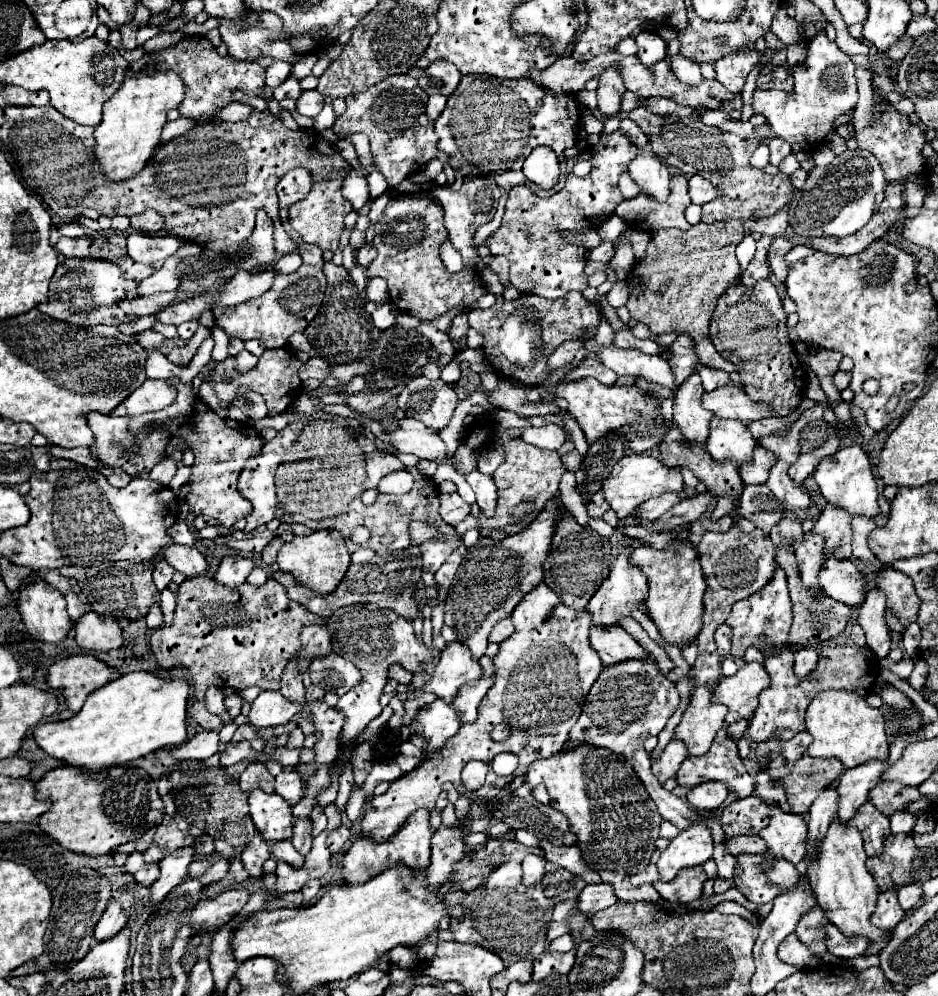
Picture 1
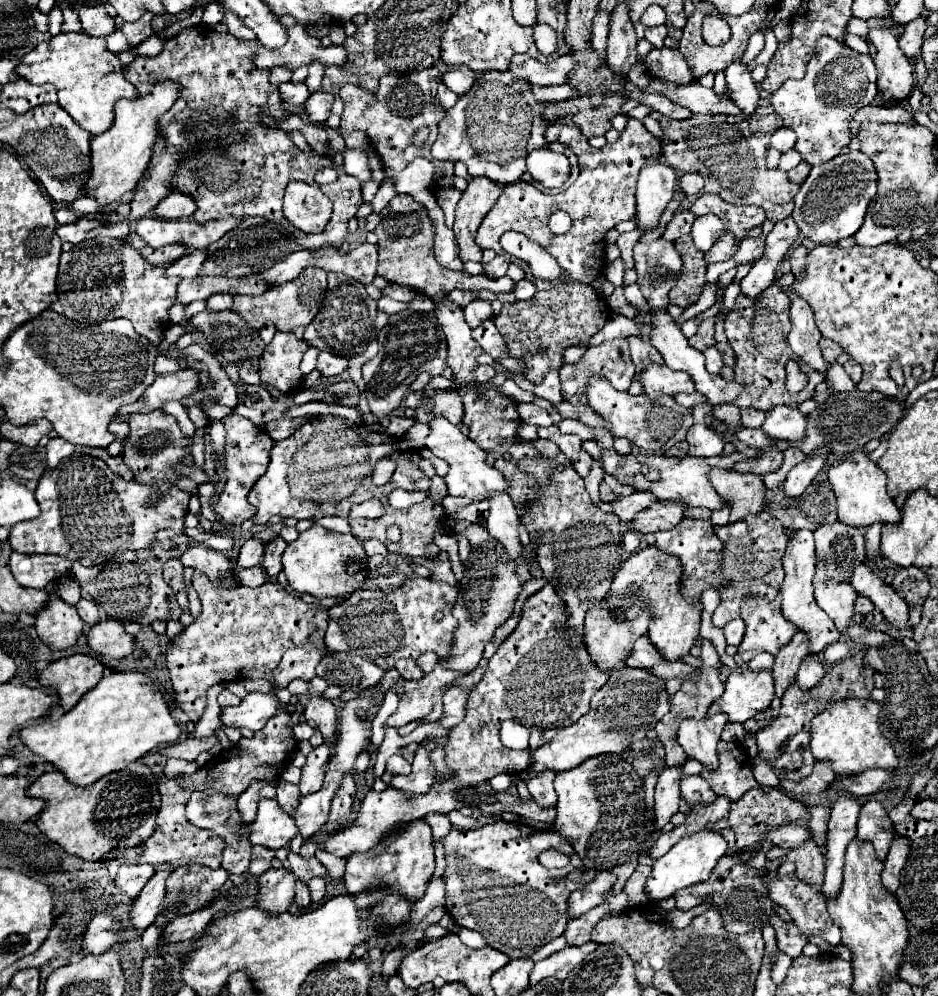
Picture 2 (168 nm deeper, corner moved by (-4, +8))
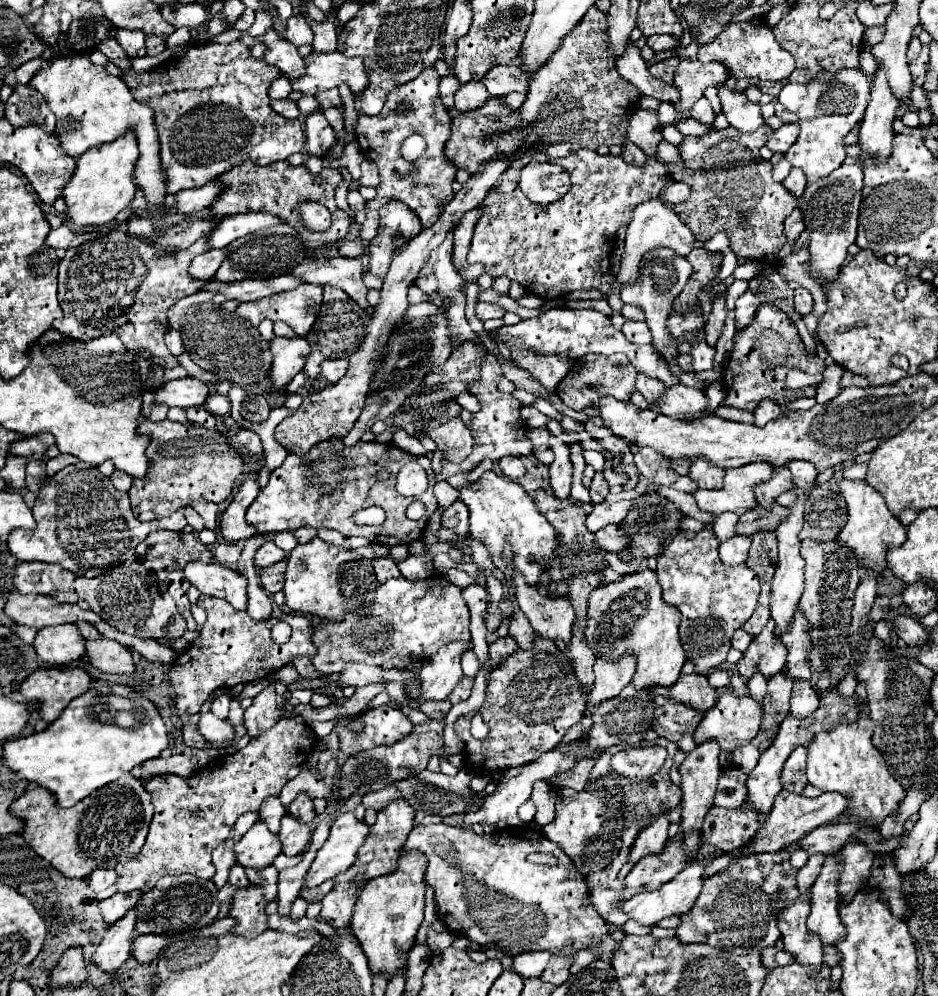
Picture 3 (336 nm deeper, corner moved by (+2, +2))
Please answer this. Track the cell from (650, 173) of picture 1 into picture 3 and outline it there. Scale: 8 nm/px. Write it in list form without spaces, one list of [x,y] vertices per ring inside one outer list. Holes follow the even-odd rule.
[[[661,196],[657,198],[651,198],[651,200],[645,200],[641,204],[635,206],[633,210],[633,218],[631,222],[627,224],[627,238],[625,238],[625,252],[623,252],[623,258],[621,258],[621,270],[617,274],[617,280],[621,284],[627,284],[627,282],[633,282],[637,278],[637,270],[639,270],[639,262],[643,258],[645,252],[657,248],[657,246],[663,246],[663,248],[671,248],[675,250],[679,256],[687,256],[691,250],[693,250],[693,244],[695,244],[695,238],[691,234],[691,230],[687,230],[687,226],[679,220],[679,216],[663,202]]]

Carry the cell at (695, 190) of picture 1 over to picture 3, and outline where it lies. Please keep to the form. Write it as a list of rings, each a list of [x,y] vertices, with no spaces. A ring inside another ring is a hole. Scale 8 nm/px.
[[[673,182],[671,186],[667,186],[665,188],[665,202],[667,204],[681,204],[681,202],[685,202],[687,198],[689,198],[689,194],[691,194],[691,186],[689,184],[685,184],[685,182]]]

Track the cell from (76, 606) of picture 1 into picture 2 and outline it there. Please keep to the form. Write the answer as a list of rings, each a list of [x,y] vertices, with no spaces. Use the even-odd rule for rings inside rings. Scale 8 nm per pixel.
[[[81,598],[81,600],[79,600],[79,604],[77,604],[75,608],[77,608],[77,612],[79,612],[81,620],[83,620],[87,626],[91,626],[91,624],[97,624],[97,622],[99,622],[99,608],[97,608],[97,604],[95,604],[95,602]]]

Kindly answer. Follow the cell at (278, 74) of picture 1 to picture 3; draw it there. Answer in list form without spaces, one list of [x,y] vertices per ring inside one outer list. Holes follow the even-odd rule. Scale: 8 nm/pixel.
[[[279,76],[273,84],[271,84],[271,88],[269,88],[269,96],[271,98],[287,98],[289,96],[289,92],[291,92],[291,82],[285,78],[285,76]]]

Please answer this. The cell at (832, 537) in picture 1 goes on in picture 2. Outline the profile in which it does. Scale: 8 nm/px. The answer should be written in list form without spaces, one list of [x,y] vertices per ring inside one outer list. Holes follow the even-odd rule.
[[[843,522],[823,524],[815,532],[815,554],[827,566],[827,580],[849,582],[853,568],[865,562],[865,536]]]

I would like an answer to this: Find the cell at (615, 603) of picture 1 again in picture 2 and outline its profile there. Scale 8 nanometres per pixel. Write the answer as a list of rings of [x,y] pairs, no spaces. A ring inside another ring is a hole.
[[[601,602],[599,608],[593,608],[585,618],[585,646],[587,646],[587,652],[593,660],[593,664],[597,664],[599,670],[607,670],[611,674],[625,668],[625,660],[627,660],[629,652],[633,650],[635,640],[647,634],[649,618],[651,618],[651,614],[647,610],[643,610],[635,620],[619,622],[613,618],[611,612],[605,610],[605,602]]]

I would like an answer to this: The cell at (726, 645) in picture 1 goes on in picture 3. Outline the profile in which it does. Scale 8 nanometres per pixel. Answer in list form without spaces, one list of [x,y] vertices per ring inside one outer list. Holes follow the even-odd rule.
[[[735,630],[733,638],[731,638],[731,646],[743,652],[743,650],[747,650],[747,646],[749,646],[751,638],[753,638],[753,636],[751,636],[751,634],[747,634],[745,630]]]

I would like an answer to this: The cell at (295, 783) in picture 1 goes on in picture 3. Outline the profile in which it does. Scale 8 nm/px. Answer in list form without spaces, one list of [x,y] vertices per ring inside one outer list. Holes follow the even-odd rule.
[[[271,796],[271,798],[265,798],[265,800],[263,800],[263,804],[261,804],[261,808],[259,808],[259,820],[267,822],[269,830],[277,834],[277,832],[279,832],[281,818],[283,818],[285,812],[287,812],[287,810],[285,810],[285,806],[281,804],[279,796]]]

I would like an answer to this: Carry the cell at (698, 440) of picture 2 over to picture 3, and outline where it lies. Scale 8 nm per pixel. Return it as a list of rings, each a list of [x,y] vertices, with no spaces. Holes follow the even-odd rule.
[[[693,458],[689,476],[697,486],[703,486],[703,488],[715,488],[715,486],[723,484],[721,482],[723,480],[723,468],[715,466],[707,458]]]

